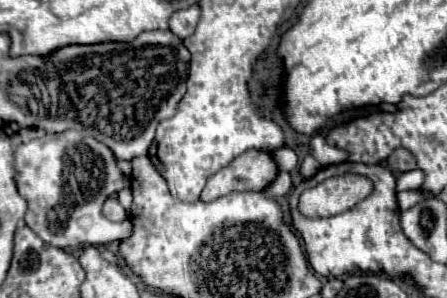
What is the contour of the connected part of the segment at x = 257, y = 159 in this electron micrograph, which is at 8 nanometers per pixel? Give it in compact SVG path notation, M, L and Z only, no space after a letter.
M246 150L242 156L232 160L208 180L200 200L212 202L230 192L264 190L276 178L276 174L278 166L270 152Z

